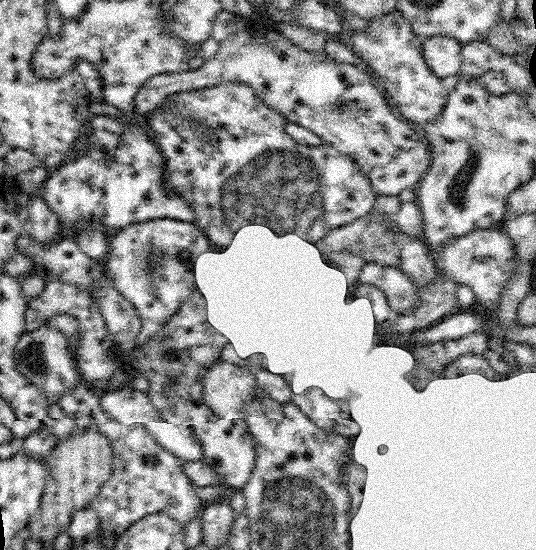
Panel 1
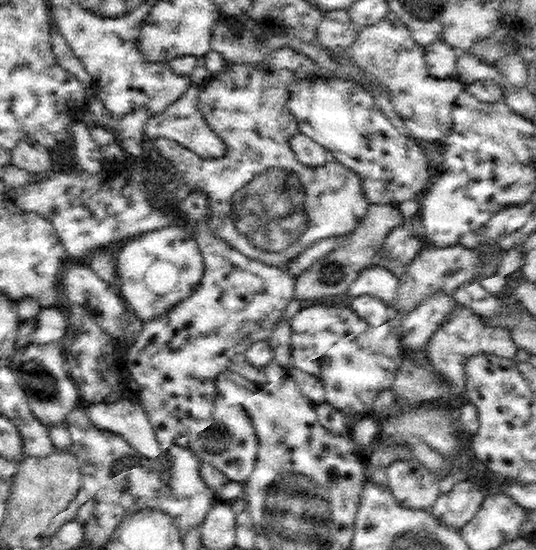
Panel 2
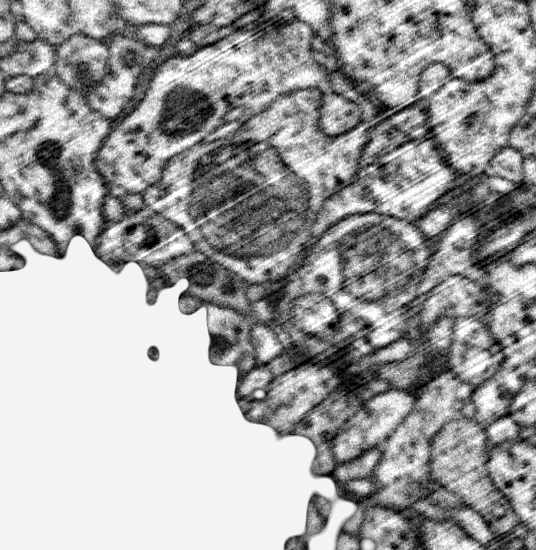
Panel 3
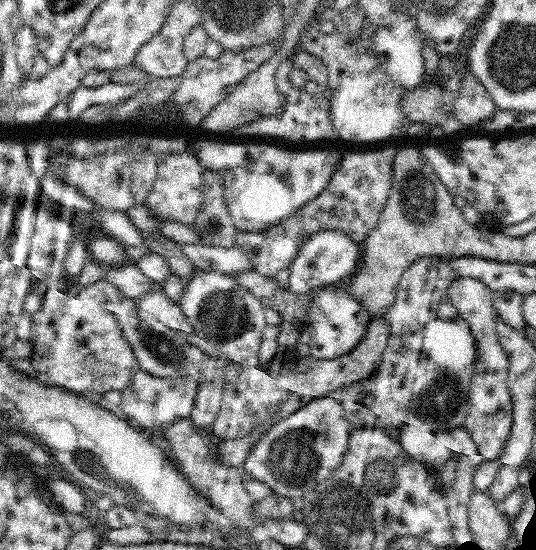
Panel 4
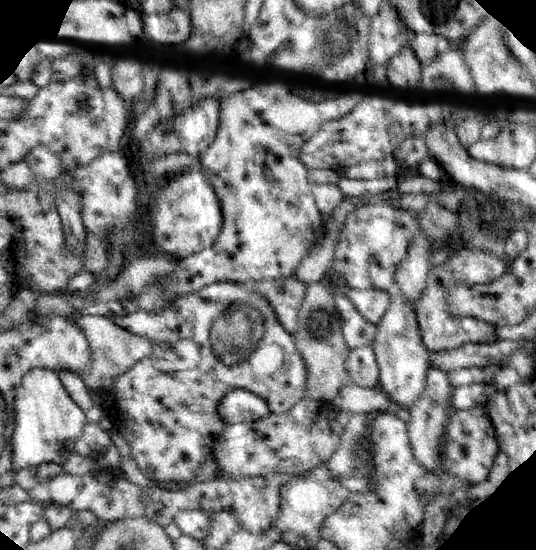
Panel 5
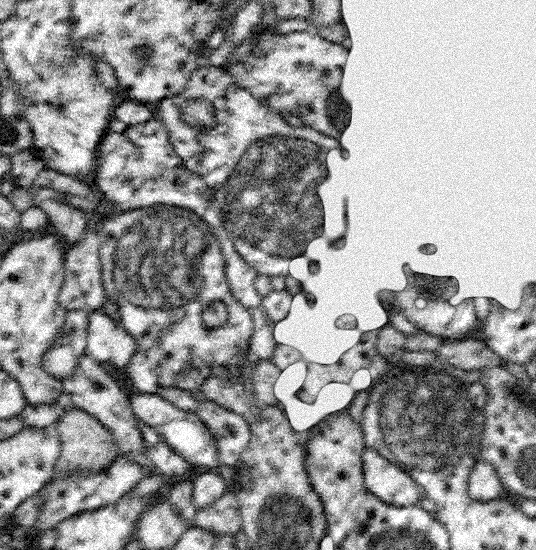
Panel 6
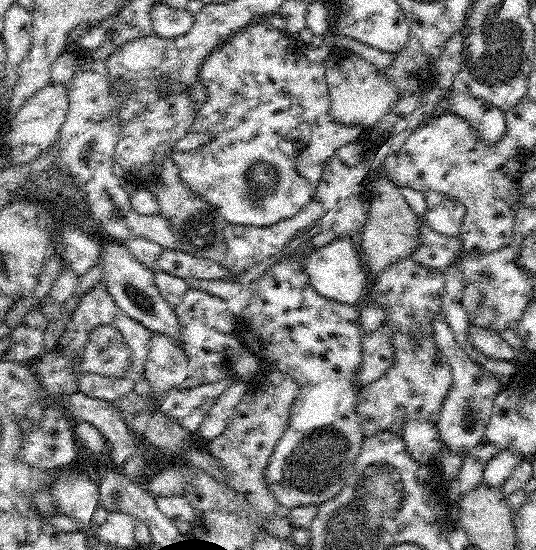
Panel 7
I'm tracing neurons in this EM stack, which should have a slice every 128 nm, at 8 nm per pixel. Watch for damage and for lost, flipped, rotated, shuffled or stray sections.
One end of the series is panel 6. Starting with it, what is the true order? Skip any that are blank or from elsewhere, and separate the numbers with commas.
6, 3, 1, 2, 5, 7, 4

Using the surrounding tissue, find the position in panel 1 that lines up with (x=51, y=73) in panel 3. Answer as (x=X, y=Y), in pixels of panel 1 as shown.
(x=472, y=72)

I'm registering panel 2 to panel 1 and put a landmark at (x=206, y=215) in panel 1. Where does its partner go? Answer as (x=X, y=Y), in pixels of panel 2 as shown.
(x=205, y=224)

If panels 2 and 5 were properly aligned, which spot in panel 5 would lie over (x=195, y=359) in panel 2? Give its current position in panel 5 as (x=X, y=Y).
(x=268, y=152)

